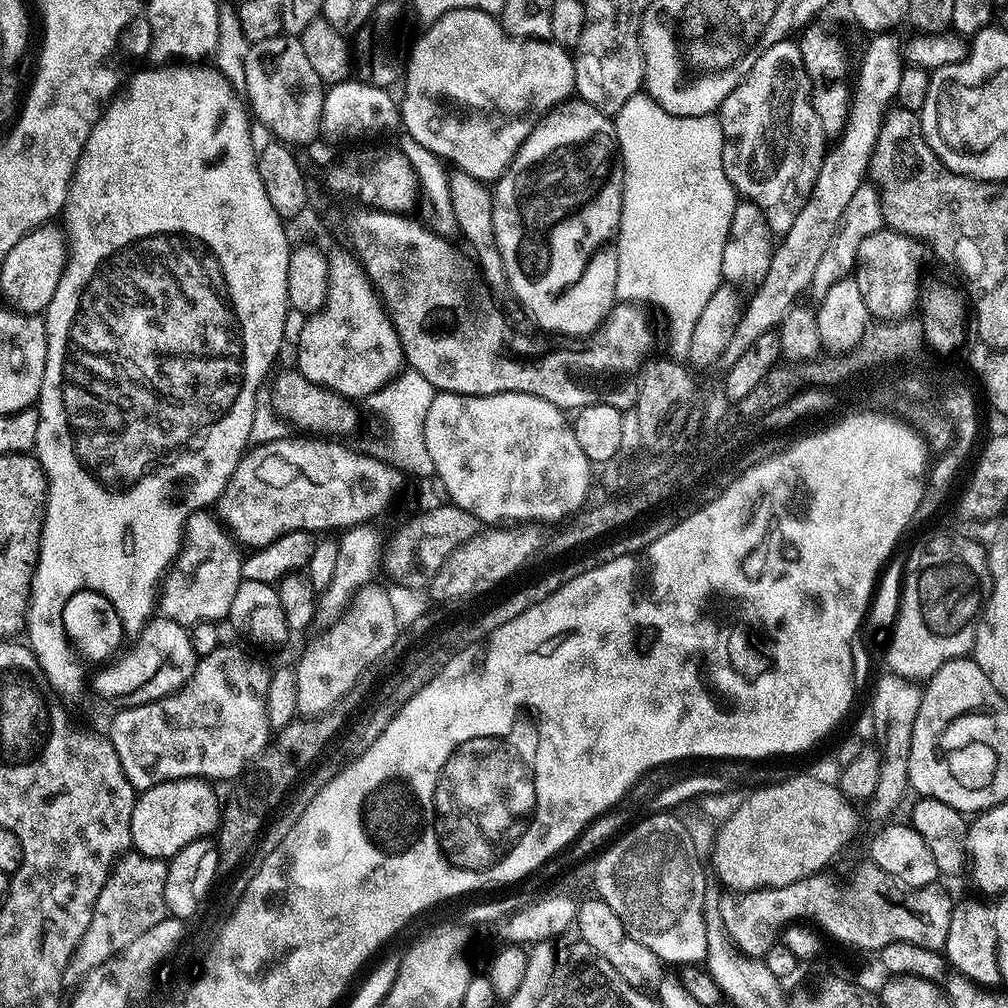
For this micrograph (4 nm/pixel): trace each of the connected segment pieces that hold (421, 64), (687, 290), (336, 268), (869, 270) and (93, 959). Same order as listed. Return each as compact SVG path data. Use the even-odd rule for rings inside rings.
M459 8L442 14L433 24L423 29L425 32L416 40L412 53L406 56L406 67L402 72L402 85L404 84L404 97L399 97L400 119L402 128L410 138L420 142L422 146L432 151L449 165L455 166L459 171L470 174L476 180L495 182L504 175L504 171L510 166L510 162L518 154L522 142L535 130L540 119L547 112L552 111L557 104L563 104L573 95L576 86L576 66L574 56L569 49L552 43L551 40L518 40L515 36L509 36L508 31L500 25L499 19L493 13L483 12L477 8Z
M647 94L630 98L630 102L616 113L614 123L624 169L620 230L614 241L618 258L616 295L624 302L661 308L668 319L668 336L676 347L675 355L684 358L688 355L691 334L703 306L722 283L722 250L738 203L738 193L722 166L722 126L712 114L671 116Z
M355 255L340 256L328 261L328 303L319 312L313 312L300 328L300 337L296 340L296 364L301 376L318 386L337 392L340 396L365 398L379 390L405 367L404 351L398 334L392 325L384 304L376 295L368 275L360 267Z
M887 226L870 234L870 238L858 246L854 279L858 282L858 290L862 290L869 317L879 321L896 321L907 317L913 311L911 308L917 307L922 296L920 263L924 260L924 252L926 248L921 241Z
M135 850L129 851L126 858L113 867L94 906L90 926L84 935L84 943L76 949L75 967L88 968L87 970L99 968L101 964L117 956L123 948L130 946L134 938L146 934L150 926L158 926L158 922L166 919L169 915L164 901L167 873L168 865L165 861L143 856Z

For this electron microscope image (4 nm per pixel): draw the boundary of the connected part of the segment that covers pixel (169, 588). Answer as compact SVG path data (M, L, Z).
M200 512L190 514L184 527L184 534L190 534L190 542L182 545L188 554L179 554L184 560L182 564L177 560L172 563L174 574L166 574L158 598L158 608L163 616L185 626L223 621L242 577L245 561L240 557L241 549L227 527L215 515L212 516L203 520Z

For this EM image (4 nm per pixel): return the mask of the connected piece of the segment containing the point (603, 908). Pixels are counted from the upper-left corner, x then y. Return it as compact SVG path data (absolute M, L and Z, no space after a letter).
M593 898L585 904L581 903L576 910L574 928L580 931L579 939L591 946L599 956L606 958L606 962L610 962L610 966L614 966L614 970L618 970L618 974L622 974L622 978L626 978L632 988L652 994L665 982L665 965L654 954L654 950L646 950L642 942L634 942L634 938L630 938L622 926L618 914L614 914L614 910L610 910L604 900Z

